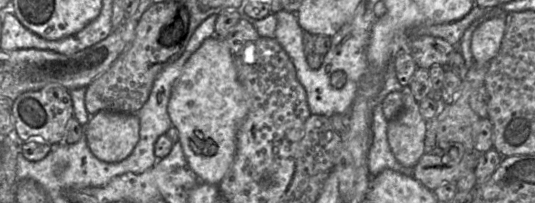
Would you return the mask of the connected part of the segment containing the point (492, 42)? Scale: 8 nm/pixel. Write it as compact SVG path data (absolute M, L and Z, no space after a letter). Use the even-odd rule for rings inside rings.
M505 16L488 17L477 26L471 38L471 51L475 64L487 66L497 55L505 29Z

